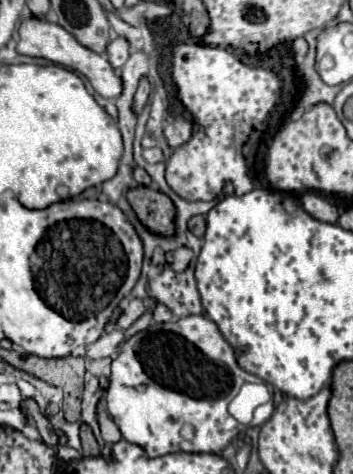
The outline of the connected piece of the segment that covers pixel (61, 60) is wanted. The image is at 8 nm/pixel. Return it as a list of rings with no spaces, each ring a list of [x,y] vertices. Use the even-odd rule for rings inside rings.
[[[28,17],[28,19],[22,19],[20,21],[20,27],[18,27],[18,43],[16,43],[16,51],[20,55],[30,55],[30,57],[42,57],[42,59],[48,59],[56,65],[62,65],[62,67],[68,67],[80,75],[84,75],[90,85],[94,87],[94,91],[102,97],[118,97],[122,93],[122,81],[120,77],[116,75],[116,71],[112,69],[112,65],[108,63],[108,59],[104,55],[98,55],[90,49],[86,49],[84,45],[80,45],[76,41],[76,37],[68,31],[64,31],[60,25],[56,23],[50,23],[48,19],[38,19],[38,17]]]

